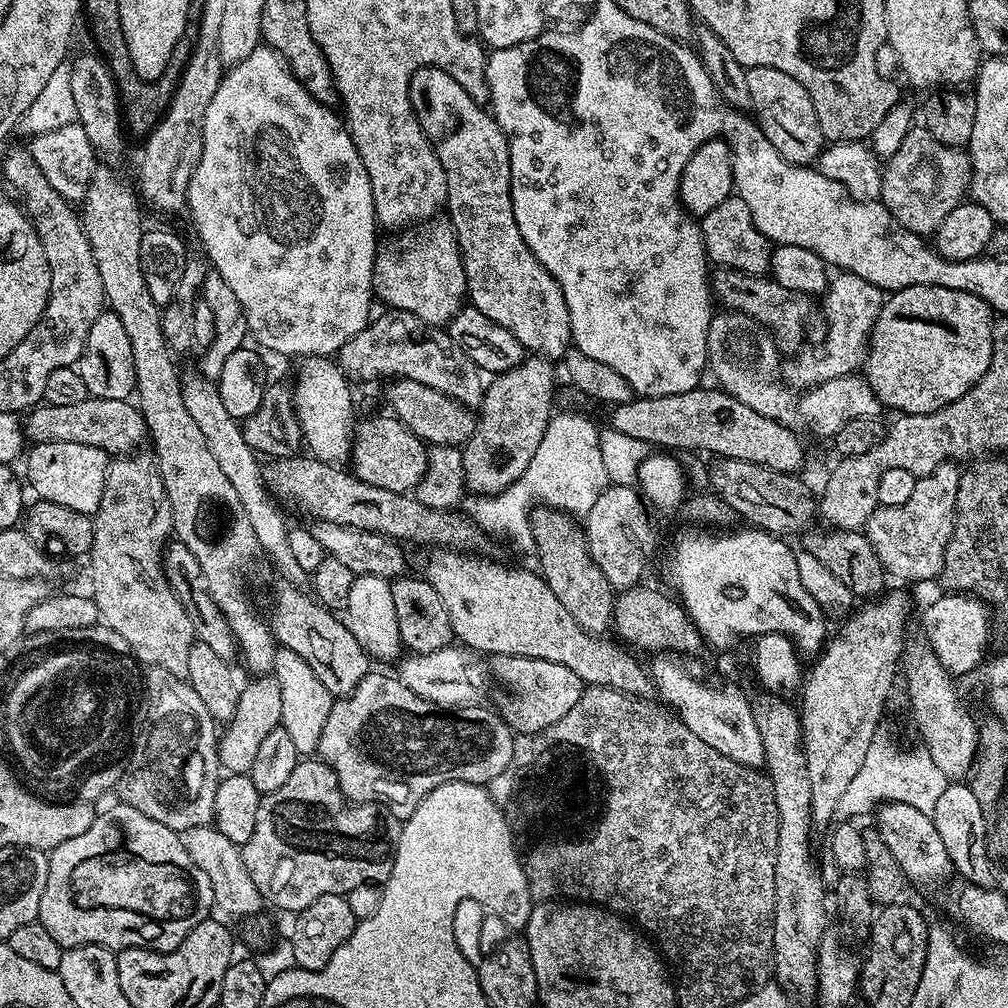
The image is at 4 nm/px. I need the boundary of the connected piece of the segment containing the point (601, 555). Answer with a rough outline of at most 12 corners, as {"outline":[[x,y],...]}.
{"outline":[[609,485],[584,515],[588,552],[616,590],[656,544],[634,486]]}

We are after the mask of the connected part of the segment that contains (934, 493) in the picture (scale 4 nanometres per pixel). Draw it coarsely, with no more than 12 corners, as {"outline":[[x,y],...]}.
{"outline":[[940,464],[866,535],[889,577],[932,580],[956,521],[961,469]]}

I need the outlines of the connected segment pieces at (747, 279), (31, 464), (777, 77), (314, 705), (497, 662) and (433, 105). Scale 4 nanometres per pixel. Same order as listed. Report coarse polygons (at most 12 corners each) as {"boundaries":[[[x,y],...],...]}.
{"boundaries":[[[717,267],[710,291],[781,349],[805,343],[813,301],[767,275]],[[82,442],[27,449],[28,484],[42,500],[89,518],[110,457]],[[770,66],[747,69],[755,123],[788,164],[826,141],[810,94]],[[289,648],[272,672],[280,727],[298,754],[316,752],[334,697]],[[493,656],[516,734],[558,722],[586,687],[570,666]],[[441,68],[408,93],[446,174],[467,299],[529,353],[572,344],[514,222],[496,117]]]}

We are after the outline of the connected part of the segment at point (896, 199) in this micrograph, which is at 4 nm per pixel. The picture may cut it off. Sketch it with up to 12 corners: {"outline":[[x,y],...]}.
{"outline":[[913,127],[883,165],[903,228],[936,228],[965,199],[972,161]]}

